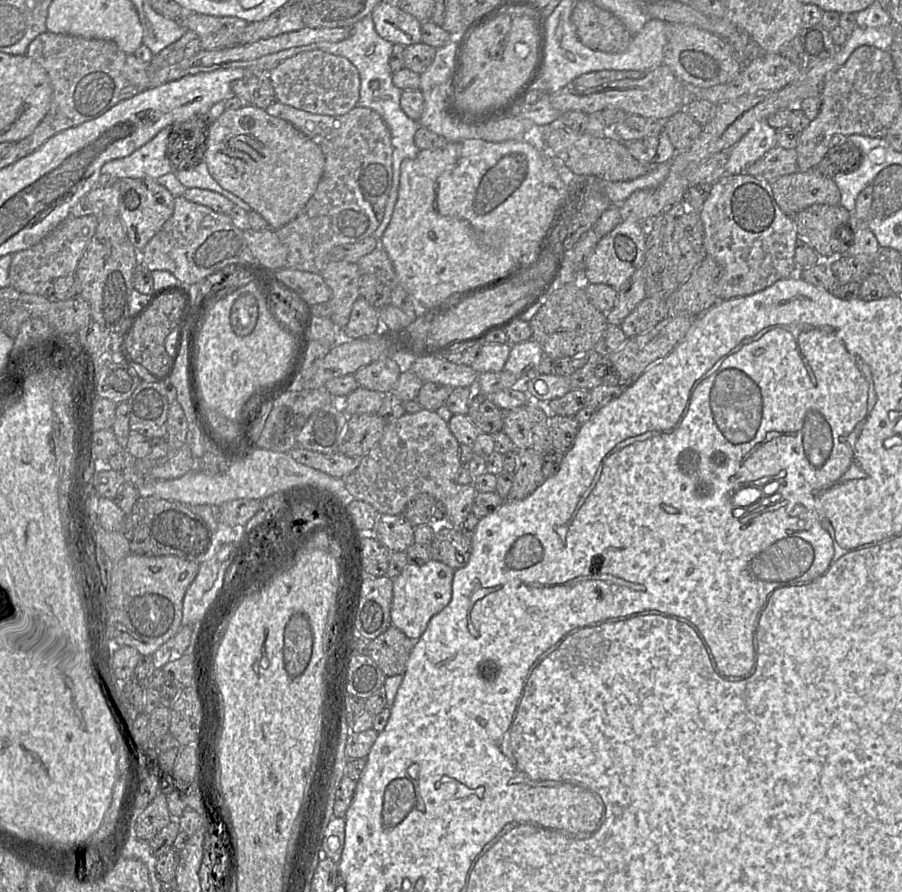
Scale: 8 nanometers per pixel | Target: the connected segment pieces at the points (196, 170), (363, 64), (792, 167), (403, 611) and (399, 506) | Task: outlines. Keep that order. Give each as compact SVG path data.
M202 161L200 164L189 170L174 171L177 179L186 188L200 188L211 190L221 194L236 206L242 208L244 211L254 211L247 203L232 194L231 192L223 189L210 175L207 164Z
M370 15L356 22L351 27L351 33L348 38L336 43L324 44L318 50L325 53L342 56L346 58L357 69L360 77L360 93L357 102L358 107L369 108L378 113L391 134L392 143L392 187L384 209L383 219L371 235L380 241L384 231L388 227L394 207L398 199L398 188L400 184L401 163L404 159L413 159L419 149L415 145L414 135L419 127L419 122L410 119L400 107L400 98L402 90L394 86L392 82L393 72L389 67L389 58L393 49L393 44L381 38L374 27L373 20Z
M776 146L748 166L744 174L766 179L771 183L781 176L795 172L798 172L796 150Z
M434 559L424 565L409 563L400 575L393 579L392 625L409 639L418 641L432 617L450 602L453 577L454 570L451 567Z
M422 409L417 413L405 413L387 423L381 439L361 458L359 466L343 478L350 498L364 501L373 506L380 515L402 515L406 505L419 494L428 494L446 508L446 523L460 527L472 512L477 490L473 484L457 483L463 464L460 461L460 444L445 422L435 411Z

